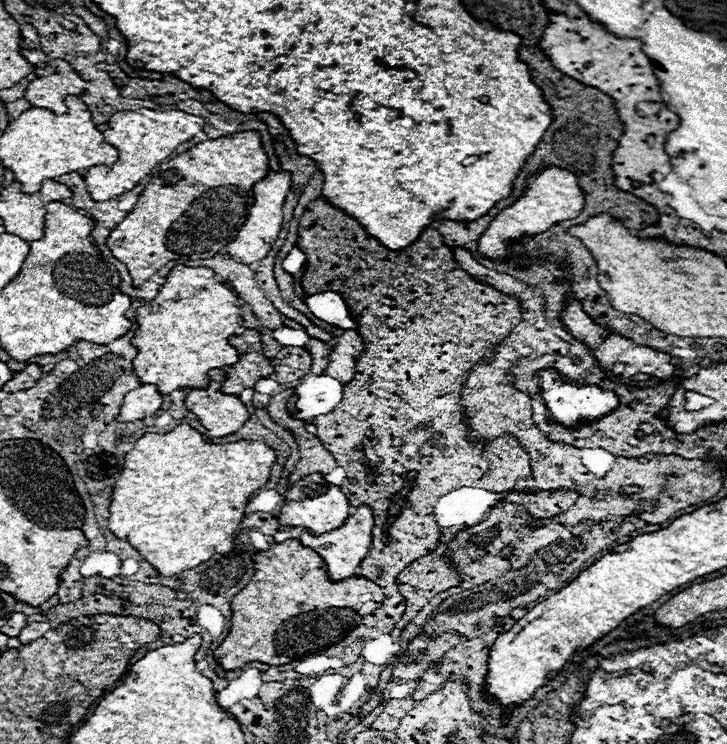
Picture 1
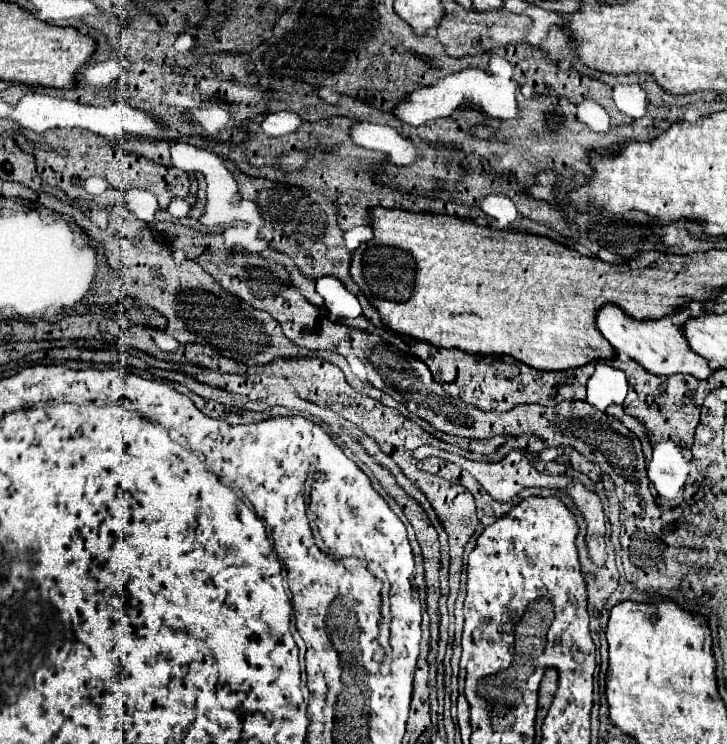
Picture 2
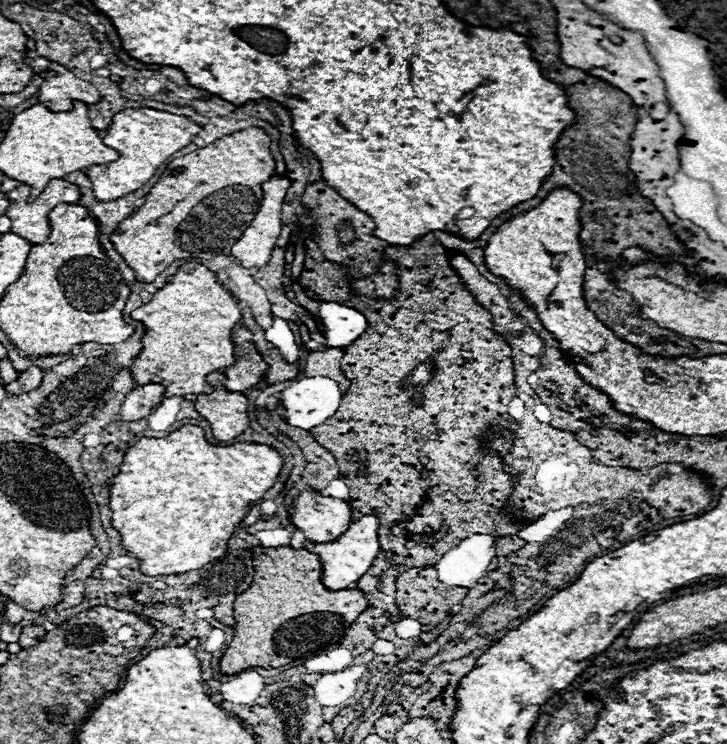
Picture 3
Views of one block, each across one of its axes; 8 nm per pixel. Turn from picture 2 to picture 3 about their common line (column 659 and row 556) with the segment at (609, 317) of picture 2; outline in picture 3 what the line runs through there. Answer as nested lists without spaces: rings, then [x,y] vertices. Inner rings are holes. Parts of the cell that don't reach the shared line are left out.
[[[364,514],[362,518],[354,520],[348,530],[336,540],[336,542],[326,542],[326,544],[314,544],[314,542],[304,542],[306,550],[312,554],[320,556],[322,562],[322,584],[330,590],[346,590],[354,588],[358,578],[372,566],[380,544],[378,544],[378,518],[372,514]]]

